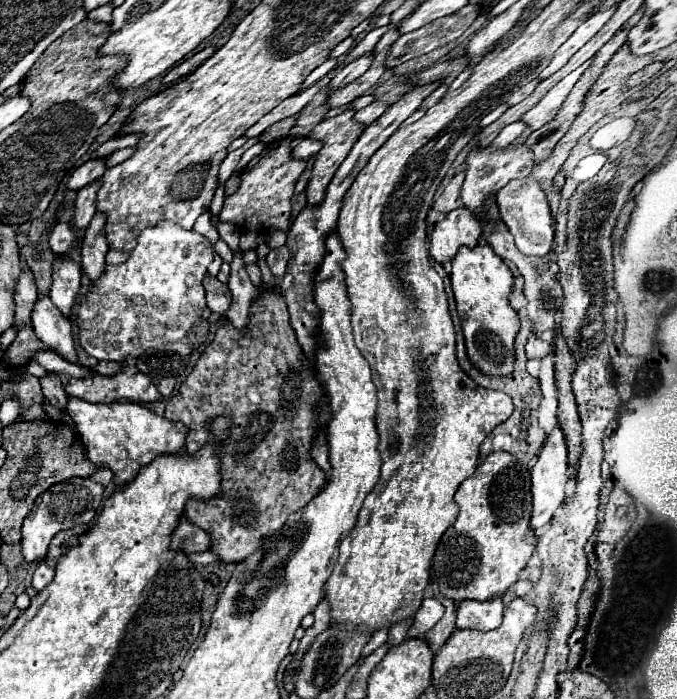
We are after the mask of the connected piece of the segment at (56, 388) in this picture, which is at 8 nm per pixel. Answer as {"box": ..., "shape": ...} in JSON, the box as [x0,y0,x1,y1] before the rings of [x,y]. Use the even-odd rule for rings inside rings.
{"box":[40,374,68,412],"shape":[[[48,374],[44,378],[40,378],[40,384],[42,384],[42,392],[44,392],[44,398],[58,410],[64,412],[66,404],[68,404],[68,396],[62,388],[62,382],[56,374]]]}

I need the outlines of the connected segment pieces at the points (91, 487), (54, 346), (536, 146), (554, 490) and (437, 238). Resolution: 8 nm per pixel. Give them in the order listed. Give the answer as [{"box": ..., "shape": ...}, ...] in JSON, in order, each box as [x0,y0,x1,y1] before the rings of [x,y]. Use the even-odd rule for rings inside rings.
[{"box":[22,478,104,562],"shape":[[[68,478],[66,482],[58,482],[50,486],[50,490],[44,490],[32,508],[32,514],[24,518],[22,524],[22,554],[26,562],[32,562],[36,558],[44,558],[50,540],[54,534],[58,534],[64,528],[78,526],[78,524],[88,524],[96,518],[100,500],[102,500],[104,488],[90,478]]]},{"box":[32,296,78,362],"shape":[[[42,296],[36,300],[34,312],[32,312],[32,326],[36,336],[50,350],[54,350],[56,354],[60,354],[70,362],[78,362],[70,320],[62,316],[62,312],[50,302],[48,296]]]},{"box":[526,58,608,162],"shape":[[[600,58],[596,60],[586,72],[584,76],[576,82],[576,86],[572,88],[572,92],[568,94],[566,102],[562,104],[562,108],[558,110],[558,114],[544,124],[542,128],[538,128],[536,132],[532,132],[526,140],[526,146],[532,150],[534,154],[534,162],[544,162],[554,146],[560,142],[560,138],[566,134],[566,130],[572,126],[574,118],[582,112],[582,102],[586,100],[586,90],[590,90],[590,86],[594,86],[594,78],[598,78],[598,74],[602,74],[602,70],[606,70],[606,60],[608,58]]]},{"box":[530,426,568,530],"shape":[[[556,426],[552,434],[546,438],[534,468],[530,470],[532,476],[532,520],[530,526],[536,530],[544,526],[556,512],[556,508],[564,502],[566,498],[566,482],[568,482],[568,446],[566,446],[566,436],[562,434],[562,428]]]},{"box":[430,206,480,264],"shape":[[[460,206],[434,226],[430,236],[430,256],[440,264],[446,264],[456,256],[460,246],[476,246],[480,234],[478,218],[474,218],[466,206]]]}]

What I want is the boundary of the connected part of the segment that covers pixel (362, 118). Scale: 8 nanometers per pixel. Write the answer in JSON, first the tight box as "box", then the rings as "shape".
{"box":[354,100,388,124],"shape":[[[374,100],[370,106],[358,110],[358,112],[354,114],[354,120],[356,120],[356,122],[362,122],[362,124],[372,124],[386,108],[388,108],[388,104],[384,104],[382,100]]]}

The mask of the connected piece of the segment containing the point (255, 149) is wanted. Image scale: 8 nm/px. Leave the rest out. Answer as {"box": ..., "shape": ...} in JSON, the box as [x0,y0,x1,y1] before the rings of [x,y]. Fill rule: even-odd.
{"box":[238,142,266,170],"shape":[[[258,142],[258,144],[254,144],[252,148],[248,148],[246,152],[244,152],[244,156],[242,156],[242,160],[240,160],[240,164],[238,164],[238,170],[242,170],[254,156],[258,156],[258,154],[262,154],[266,150],[266,144],[264,142]]]}

